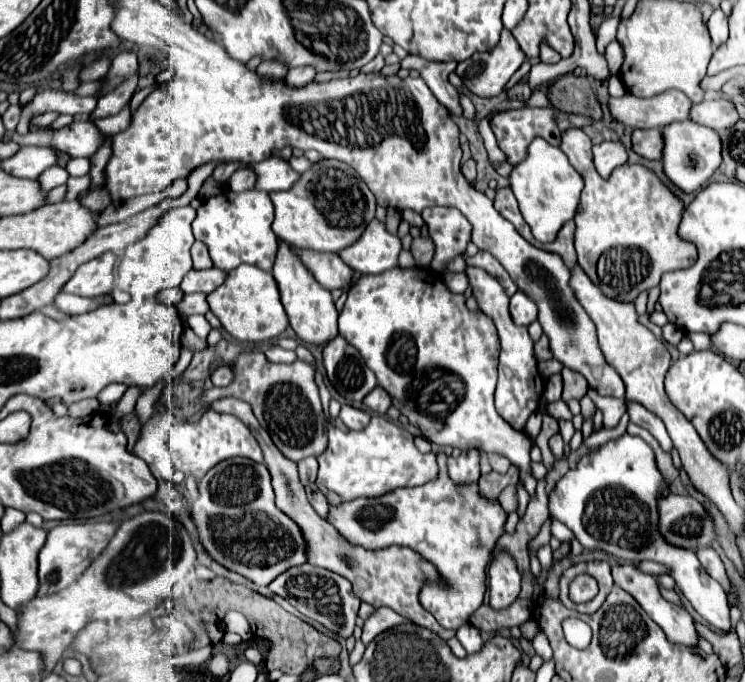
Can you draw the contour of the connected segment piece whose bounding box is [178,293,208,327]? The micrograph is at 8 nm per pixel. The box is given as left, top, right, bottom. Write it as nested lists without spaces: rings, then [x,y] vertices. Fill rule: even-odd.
[[[192,293],[192,295],[184,295],[182,303],[178,305],[178,313],[180,313],[182,317],[188,317],[186,320],[187,327],[188,319],[190,319],[190,317],[204,317],[204,313],[206,313],[206,311],[208,311],[206,293]],[[196,313],[202,313],[202,315],[196,315]]]

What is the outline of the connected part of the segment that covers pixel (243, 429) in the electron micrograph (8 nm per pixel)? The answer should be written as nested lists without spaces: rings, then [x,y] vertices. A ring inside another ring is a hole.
[[[214,409],[204,411],[202,419],[196,423],[176,423],[176,429],[168,431],[172,437],[172,443],[168,445],[168,455],[174,463],[174,467],[182,473],[190,473],[196,479],[204,477],[208,469],[212,469],[216,463],[230,459],[230,457],[248,457],[256,463],[262,463],[262,451],[258,443],[254,441],[254,435],[250,429],[234,415],[228,413],[218,413]],[[180,433],[180,435],[178,435]]]

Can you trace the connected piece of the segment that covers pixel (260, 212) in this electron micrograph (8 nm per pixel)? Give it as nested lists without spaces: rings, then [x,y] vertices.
[[[224,189],[218,197],[210,197],[198,209],[198,215],[192,223],[194,237],[208,245],[214,267],[222,271],[232,271],[242,263],[252,263],[264,271],[272,271],[278,237],[270,229],[274,221],[274,205],[264,191],[242,191],[232,193]]]

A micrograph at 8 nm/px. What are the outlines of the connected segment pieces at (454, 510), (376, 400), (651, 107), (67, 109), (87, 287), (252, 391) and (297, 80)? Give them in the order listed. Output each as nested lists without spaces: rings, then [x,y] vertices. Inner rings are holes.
[[[438,453],[438,477],[418,485],[400,487],[380,497],[360,497],[328,507],[330,525],[350,543],[364,549],[384,549],[390,545],[410,547],[430,561],[440,579],[426,581],[420,591],[420,603],[444,629],[458,629],[468,623],[470,613],[478,609],[486,593],[486,565],[490,551],[504,533],[506,513],[498,501],[486,501],[478,495],[478,485],[458,489],[446,473],[446,455]]]
[[[374,387],[366,397],[364,397],[364,405],[372,411],[376,411],[378,415],[384,415],[388,411],[388,407],[392,405],[390,395],[382,389],[382,387]]]
[[[666,91],[650,99],[640,99],[630,93],[620,99],[608,99],[608,111],[612,119],[632,129],[664,127],[670,121],[684,121],[688,119],[688,109],[690,99],[678,91]]]
[[[46,87],[40,93],[36,93],[30,103],[22,105],[22,115],[16,131],[21,135],[28,133],[30,119],[38,113],[56,111],[66,115],[90,115],[94,107],[96,107],[96,97],[82,97],[76,93],[66,93],[62,89]]]
[[[106,251],[100,257],[82,263],[72,275],[72,279],[64,285],[64,291],[80,295],[80,297],[108,295],[114,283],[116,259],[118,257],[112,251]]]
[[[240,353],[232,365],[234,379],[226,387],[212,387],[204,393],[204,401],[212,403],[220,397],[238,397],[248,401],[262,429],[268,431],[274,445],[284,457],[298,463],[304,457],[318,457],[328,447],[328,419],[324,417],[314,383],[314,365],[296,359],[294,363],[270,363],[264,353]]]
[[[298,67],[298,69],[290,69],[284,77],[284,83],[290,87],[302,87],[306,83],[310,83],[314,79],[316,71],[310,67]]]

